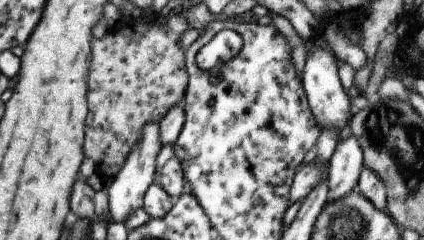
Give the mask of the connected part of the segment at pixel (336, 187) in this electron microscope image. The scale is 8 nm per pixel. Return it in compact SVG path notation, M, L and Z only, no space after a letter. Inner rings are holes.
M355 136L339 141L328 162L327 201L337 201L357 190L360 173L364 170L364 155Z

